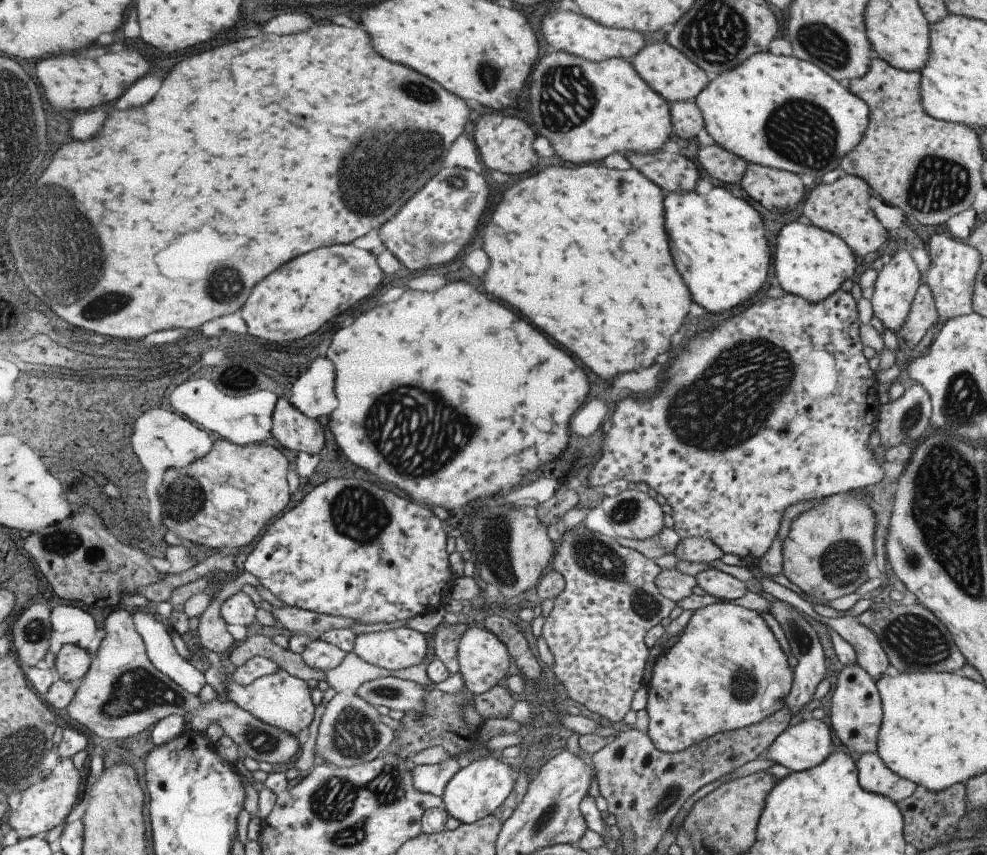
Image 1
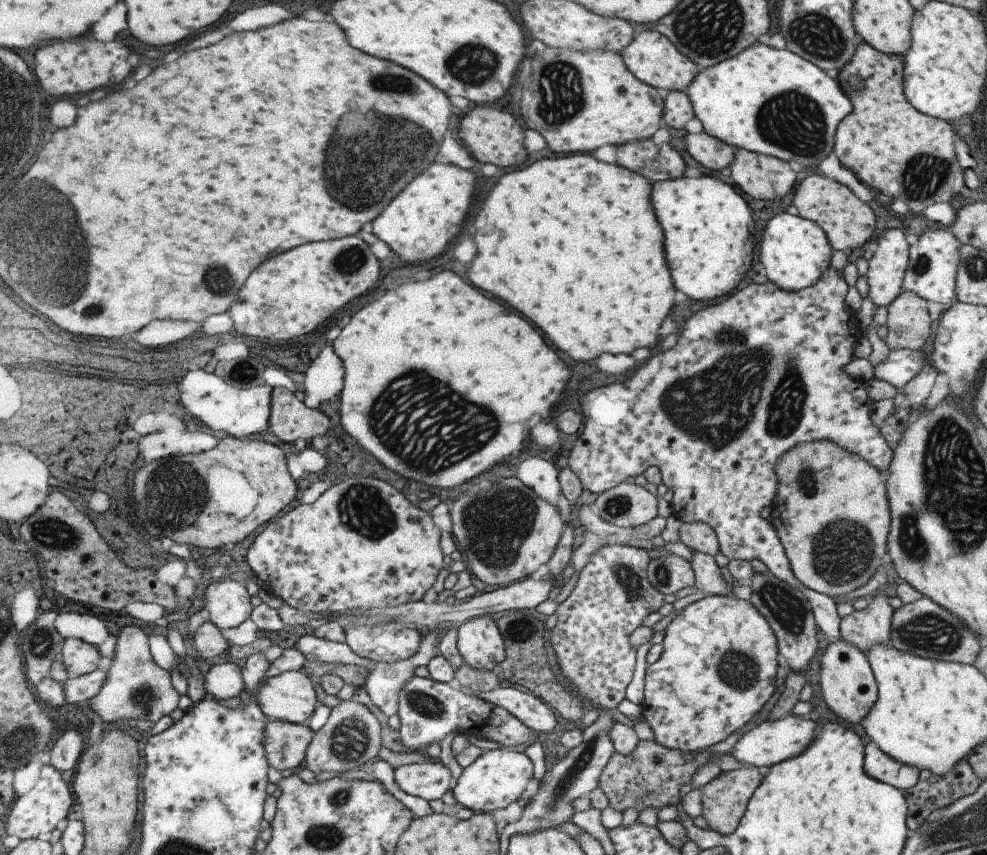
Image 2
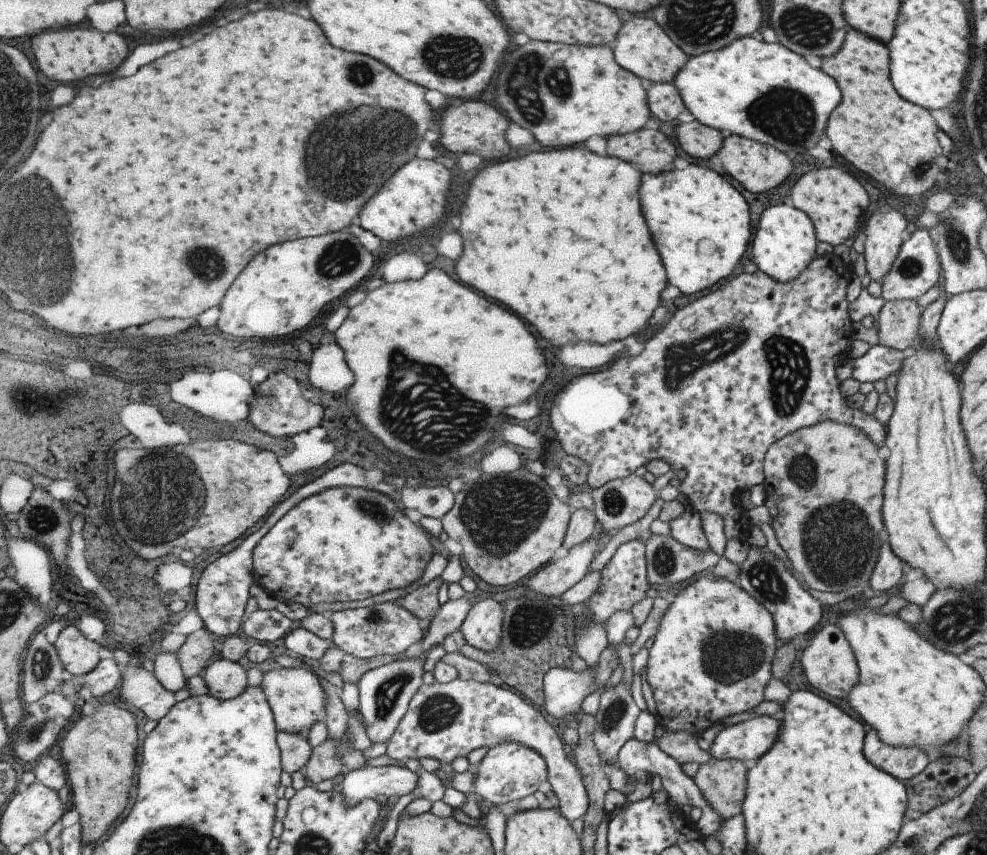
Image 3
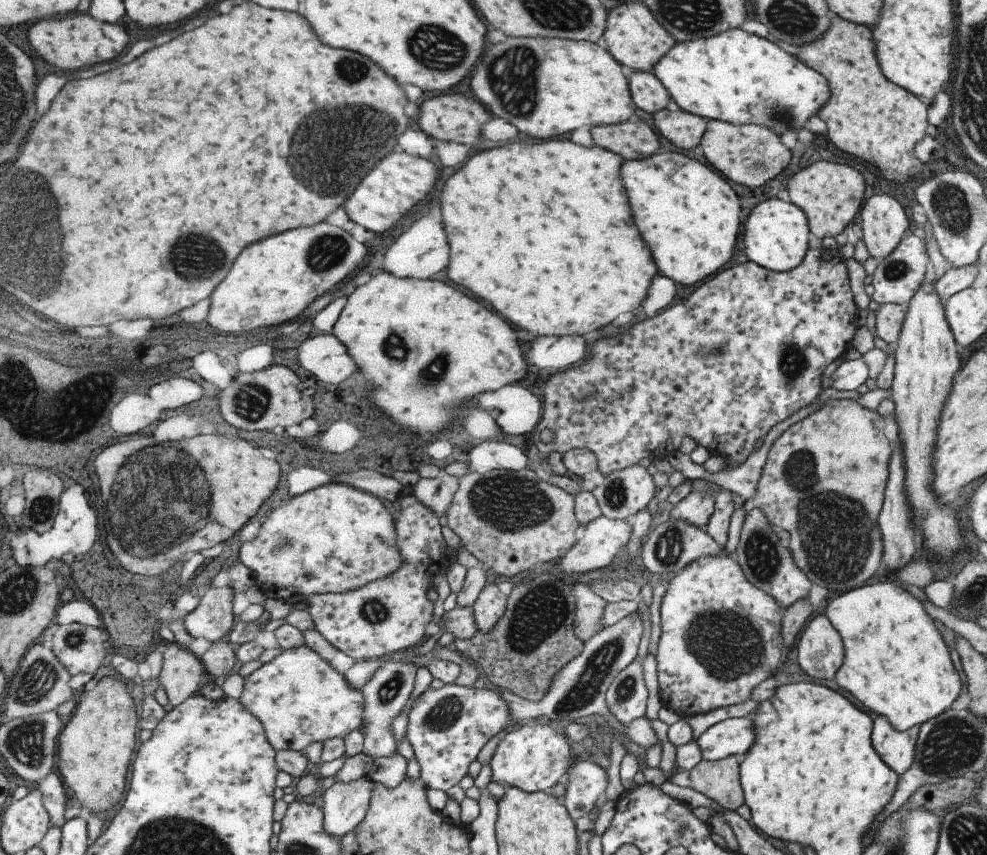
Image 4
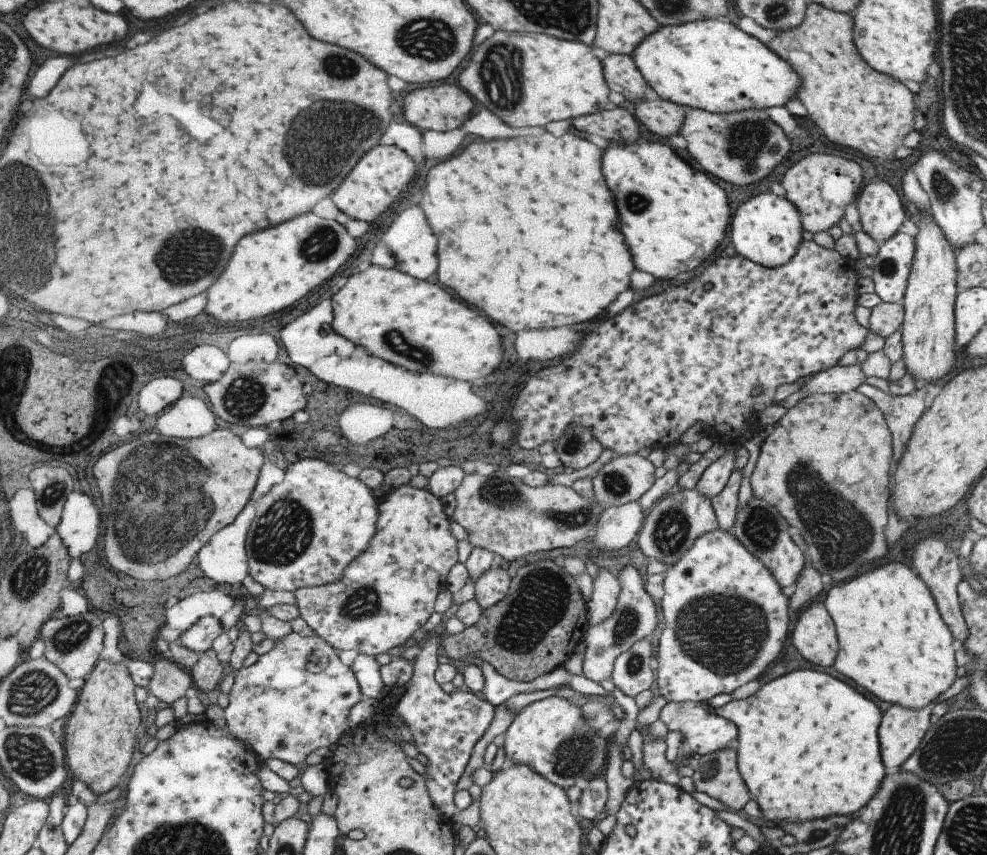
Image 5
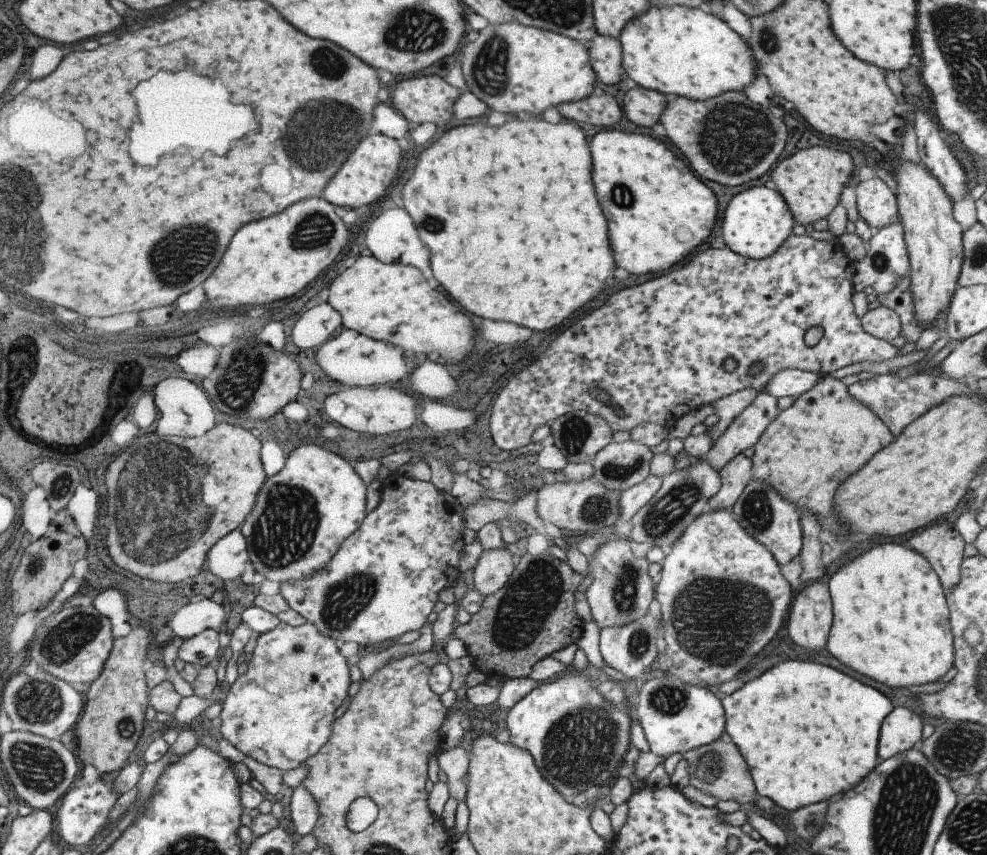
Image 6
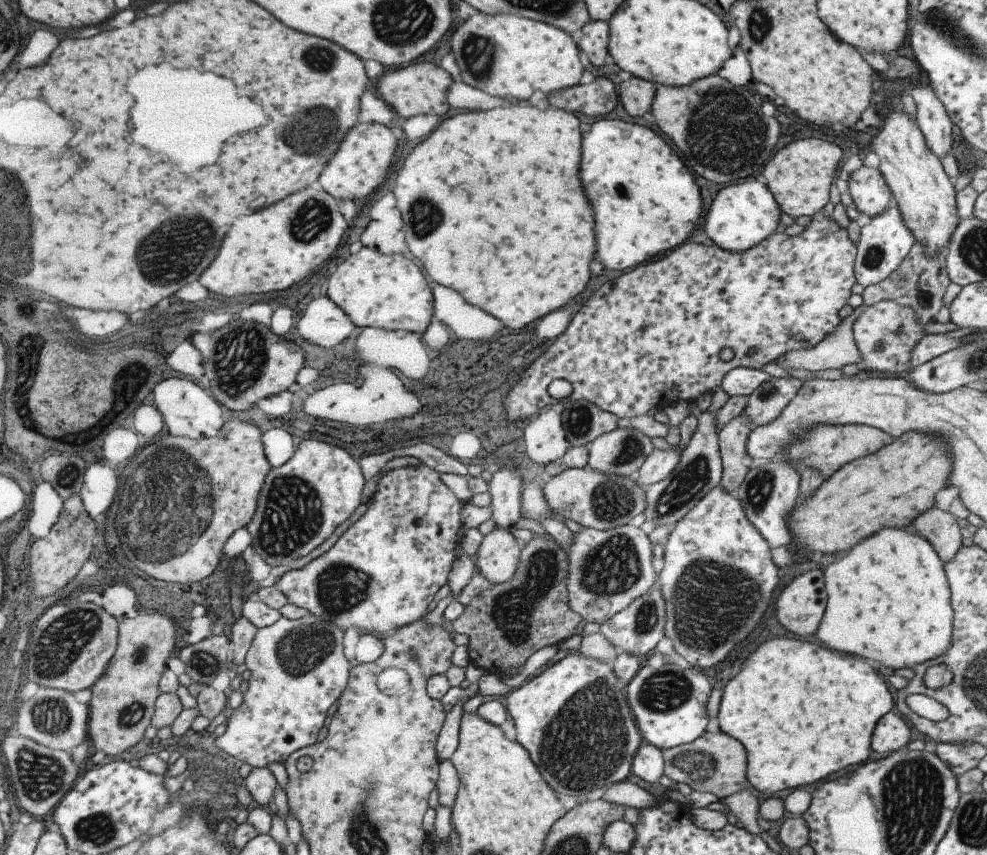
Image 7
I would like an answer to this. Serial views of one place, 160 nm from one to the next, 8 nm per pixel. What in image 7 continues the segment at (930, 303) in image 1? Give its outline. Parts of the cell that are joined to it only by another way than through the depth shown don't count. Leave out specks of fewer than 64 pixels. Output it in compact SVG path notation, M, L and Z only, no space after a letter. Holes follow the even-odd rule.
M879 301L862 307L855 317L851 334L862 358L861 374L893 376L895 372L902 373L911 368L910 352L922 337L921 329L925 326L916 321L913 310L893 301Z

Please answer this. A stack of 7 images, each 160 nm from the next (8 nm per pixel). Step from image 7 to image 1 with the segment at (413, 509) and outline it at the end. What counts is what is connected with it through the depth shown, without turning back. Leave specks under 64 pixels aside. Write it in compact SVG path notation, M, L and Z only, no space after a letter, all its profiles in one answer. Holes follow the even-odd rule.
M391 628L359 635L354 652L375 666L401 670L426 660L429 640L421 631L412 628Z

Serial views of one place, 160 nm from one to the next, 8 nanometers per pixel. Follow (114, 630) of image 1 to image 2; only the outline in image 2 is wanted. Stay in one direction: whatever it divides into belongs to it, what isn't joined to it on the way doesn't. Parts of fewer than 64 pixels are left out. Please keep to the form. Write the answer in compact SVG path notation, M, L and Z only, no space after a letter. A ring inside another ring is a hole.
M133 624L124 626L117 638L115 656L106 672L105 684L99 694L89 701L90 709L111 726L121 720L150 720L156 723L173 714L173 710L179 708L181 695L174 687L172 674L155 662L150 649L150 635ZM269 719L267 724L267 747L268 761L271 766L278 771L289 769L292 772L301 767L306 761L307 751L311 742L313 742L316 732L307 724L298 725L281 719Z

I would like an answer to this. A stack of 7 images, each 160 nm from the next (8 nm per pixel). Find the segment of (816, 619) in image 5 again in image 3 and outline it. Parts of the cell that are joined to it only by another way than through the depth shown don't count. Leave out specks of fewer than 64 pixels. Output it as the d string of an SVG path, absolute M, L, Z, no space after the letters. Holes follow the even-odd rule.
M825 624L815 631L809 639L809 645L803 649L799 662L807 682L825 696L845 699L849 690L857 684L857 664L853 652L837 625Z

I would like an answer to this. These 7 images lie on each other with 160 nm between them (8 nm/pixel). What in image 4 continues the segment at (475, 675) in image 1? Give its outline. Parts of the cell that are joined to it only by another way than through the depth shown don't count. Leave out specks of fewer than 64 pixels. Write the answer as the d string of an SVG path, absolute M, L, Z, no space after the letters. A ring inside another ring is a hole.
M491 582L482 590L473 606L478 632L488 633L504 614L505 596Z

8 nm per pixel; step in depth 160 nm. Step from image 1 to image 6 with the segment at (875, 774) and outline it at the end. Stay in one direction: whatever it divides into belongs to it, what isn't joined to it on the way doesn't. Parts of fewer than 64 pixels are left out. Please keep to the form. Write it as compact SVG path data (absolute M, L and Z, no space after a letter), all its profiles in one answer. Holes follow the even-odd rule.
M897 706L882 720L877 754L885 760L912 748L921 738L921 718L904 706Z

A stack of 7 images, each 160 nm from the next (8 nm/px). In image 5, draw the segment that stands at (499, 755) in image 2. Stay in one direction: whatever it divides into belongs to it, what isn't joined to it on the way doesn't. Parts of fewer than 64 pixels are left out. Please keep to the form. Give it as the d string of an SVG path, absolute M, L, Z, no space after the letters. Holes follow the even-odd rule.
M553 696L524 706L499 738L506 763L531 767L538 775L541 775L541 778L545 777L549 782L563 790L573 785L573 780L577 776L588 781L593 775L603 774L606 762L607 737L598 738L597 731L587 726L580 710L581 703L569 702Z

